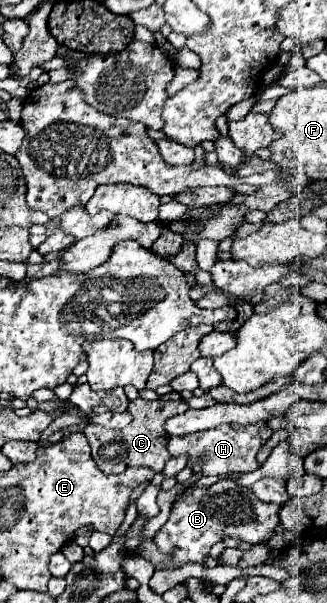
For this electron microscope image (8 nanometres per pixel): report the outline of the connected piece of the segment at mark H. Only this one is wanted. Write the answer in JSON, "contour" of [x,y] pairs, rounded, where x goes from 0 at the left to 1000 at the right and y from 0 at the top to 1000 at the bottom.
{"contour":[[[783,700],[783,703],[752,703],[752,706],[703,706],[679,703],[667,710],[642,710],[624,716],[575,720],[575,723],[520,723],[514,726],[514,750],[520,756],[557,756],[575,753],[575,776],[587,776],[593,786],[618,789],[679,789],[697,783],[771,783],[783,779],[789,769],[789,750],[795,743],[826,730],[832,710],[820,710],[813,700]]]}

